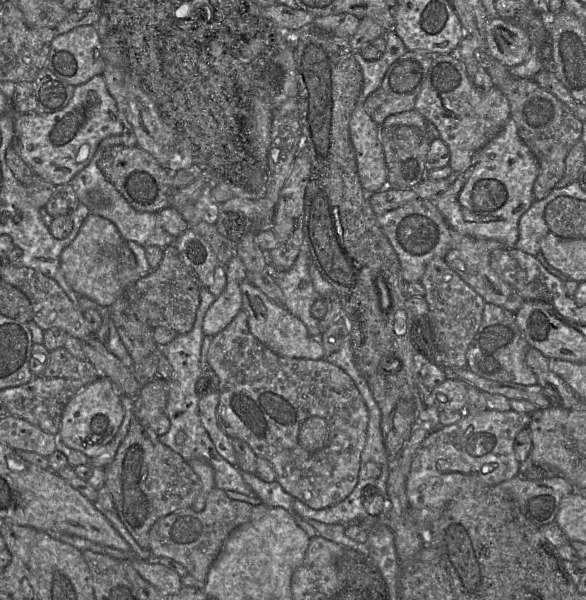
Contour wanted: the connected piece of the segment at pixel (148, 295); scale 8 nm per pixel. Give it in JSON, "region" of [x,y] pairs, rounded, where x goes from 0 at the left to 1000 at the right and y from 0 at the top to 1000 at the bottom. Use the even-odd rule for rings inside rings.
{"region":[[[294,408],[278,415],[271,443],[249,460],[218,475],[210,493],[215,495],[229,525],[258,547],[282,545],[304,558],[323,553],[333,537],[341,507],[341,477],[319,452],[304,418]]]}

